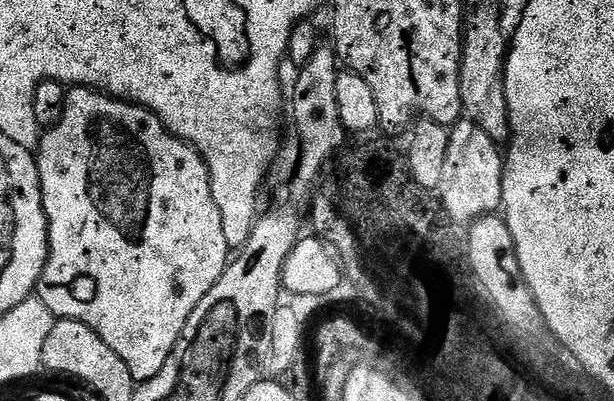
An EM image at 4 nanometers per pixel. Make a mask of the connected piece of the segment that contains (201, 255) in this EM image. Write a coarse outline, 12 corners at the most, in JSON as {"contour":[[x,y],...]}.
{"contour":[[67,90],[38,296],[158,375],[230,261],[208,167]]}

